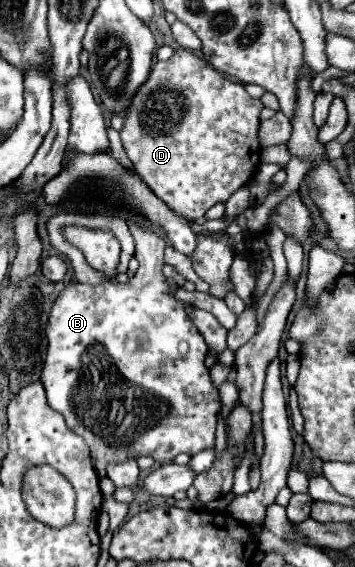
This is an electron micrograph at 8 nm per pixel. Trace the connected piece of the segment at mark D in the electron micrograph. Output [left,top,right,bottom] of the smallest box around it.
[120,48,262,220]

